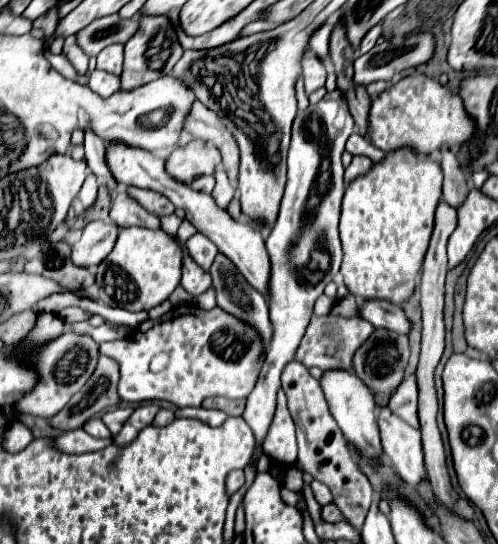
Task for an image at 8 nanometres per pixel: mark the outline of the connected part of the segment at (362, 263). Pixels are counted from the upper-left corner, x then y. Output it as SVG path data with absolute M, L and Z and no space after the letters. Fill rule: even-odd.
M397 150L387 154L387 158L375 164L365 176L353 180L343 196L341 212L341 244L343 244L343 262L341 276L349 294L361 300L385 300L397 306L405 304L417 286L417 276L427 252L427 242L433 232L433 216L437 202L441 200L441 182L443 174L437 162L429 156L419 158L411 150Z

